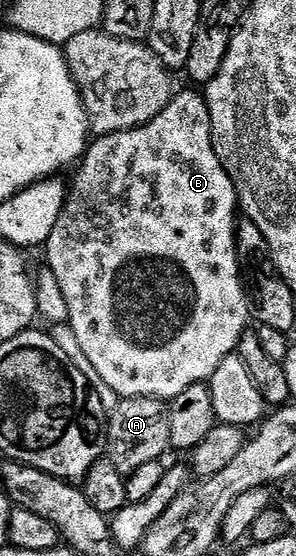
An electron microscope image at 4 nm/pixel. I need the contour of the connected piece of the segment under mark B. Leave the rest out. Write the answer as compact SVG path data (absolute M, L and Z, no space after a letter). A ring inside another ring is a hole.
M184 91L181 95L180 92L173 94L172 100L166 105L166 109L162 109L162 113L158 113L158 117L154 117L154 121L150 121L146 125L135 127L129 131L119 131L118 133L110 133L109 135L101 135L93 138L91 142L89 142L82 158L79 160L78 168L79 167L80 172L77 173L76 180L70 183L70 186L67 188L64 208L58 217L58 225L54 225L54 233L50 233L46 244L49 267L47 270L50 272L50 275L58 281L58 286L66 299L66 306L69 309L69 317L66 323L72 328L74 335L77 337L78 345L82 347L82 352L86 355L89 365L96 370L95 378L104 382L105 385L116 394L116 397L123 397L125 399L159 399L161 401L171 401L175 399L183 390L186 390L188 386L192 386L195 383L207 384L214 373L214 369L218 369L218 365L222 365L224 358L233 354L233 352L239 348L240 339L244 336L244 332L250 323L250 299L246 294L244 280L240 278L240 266L236 260L236 228L238 226L236 190L212 144L212 126L210 125L207 98L205 98L203 94L195 95L192 91Z

